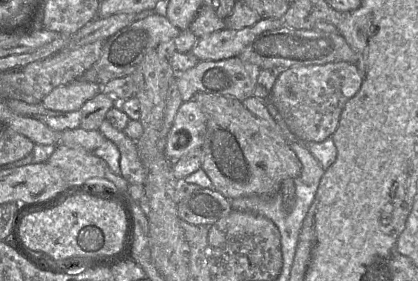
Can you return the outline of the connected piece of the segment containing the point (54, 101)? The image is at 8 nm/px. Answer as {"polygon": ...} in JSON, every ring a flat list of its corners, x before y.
{"polygon":[[75,80,54,88,40,103,52,111,80,111,83,104,99,92,100,84,86,80]]}

